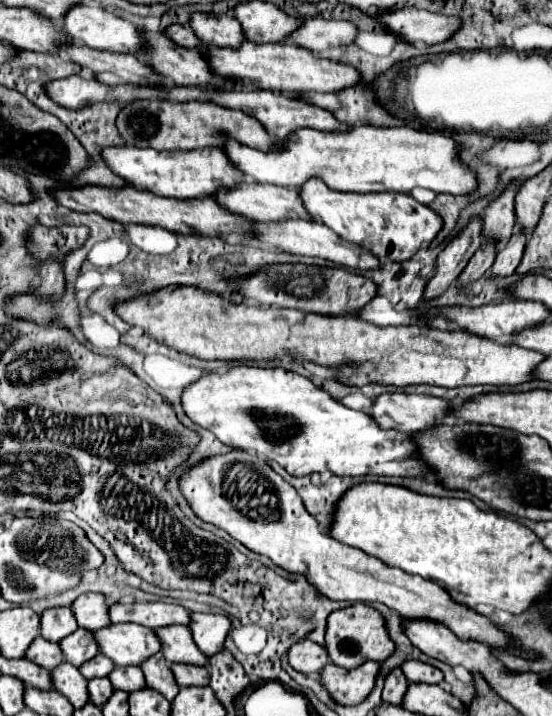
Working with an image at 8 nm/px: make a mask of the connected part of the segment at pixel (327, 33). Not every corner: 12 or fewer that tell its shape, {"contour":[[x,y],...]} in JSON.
{"contour":[[322,17],[302,21],[290,41],[308,51],[350,45],[356,27]]}

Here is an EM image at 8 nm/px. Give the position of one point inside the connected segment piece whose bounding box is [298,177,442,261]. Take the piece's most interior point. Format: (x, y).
(392, 226)

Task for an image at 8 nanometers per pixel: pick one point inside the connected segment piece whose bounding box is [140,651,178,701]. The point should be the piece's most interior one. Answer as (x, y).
(156, 671)

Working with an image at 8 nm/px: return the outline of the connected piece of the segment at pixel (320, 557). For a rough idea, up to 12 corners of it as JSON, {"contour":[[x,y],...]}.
{"contour":[[244,449],[188,467],[204,523],[328,599],[384,603],[458,637],[508,635],[418,575],[334,541]]}

